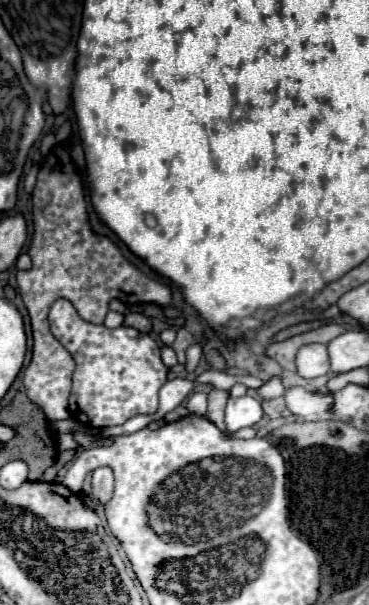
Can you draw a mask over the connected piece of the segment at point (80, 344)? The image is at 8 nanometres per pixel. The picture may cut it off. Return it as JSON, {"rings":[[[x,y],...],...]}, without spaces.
{"rings":[[[57,299],[49,311],[53,337],[73,355],[75,373],[69,399],[69,413],[87,427],[121,425],[141,413],[155,413],[159,389],[167,381],[167,367],[161,361],[159,345],[145,333],[131,327],[107,329],[83,321],[67,299]]]}

